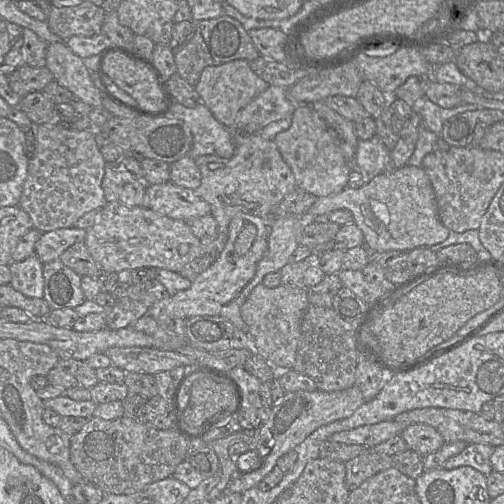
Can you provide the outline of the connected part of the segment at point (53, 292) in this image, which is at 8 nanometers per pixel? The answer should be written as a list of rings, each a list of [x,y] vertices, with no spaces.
[[[60,259],[43,264],[44,299],[50,309],[75,308],[86,300],[81,277]]]

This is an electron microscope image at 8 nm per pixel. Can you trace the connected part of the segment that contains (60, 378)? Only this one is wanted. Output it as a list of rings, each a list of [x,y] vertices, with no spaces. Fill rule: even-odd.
[[[59,359],[46,377],[49,384],[66,389],[90,389],[99,382],[95,369],[89,367],[86,361],[75,359]]]

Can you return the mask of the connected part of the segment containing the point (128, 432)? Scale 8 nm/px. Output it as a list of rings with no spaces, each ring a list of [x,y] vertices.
[[[124,415],[115,420],[92,416],[79,432],[70,437],[70,458],[84,479],[104,493],[139,496],[147,485],[173,475],[176,467],[185,460],[189,445],[190,441],[174,429],[159,430]]]

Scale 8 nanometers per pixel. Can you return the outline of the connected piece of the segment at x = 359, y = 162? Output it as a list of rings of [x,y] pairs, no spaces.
[[[374,135],[369,140],[359,140],[353,158],[353,169],[361,174],[363,183],[367,184],[380,173],[395,168],[391,164],[390,150]]]

